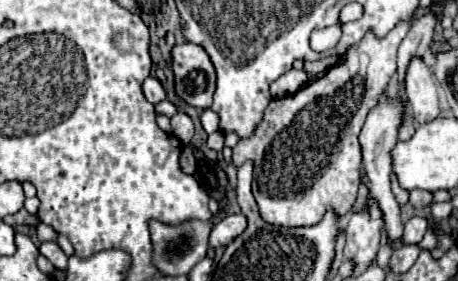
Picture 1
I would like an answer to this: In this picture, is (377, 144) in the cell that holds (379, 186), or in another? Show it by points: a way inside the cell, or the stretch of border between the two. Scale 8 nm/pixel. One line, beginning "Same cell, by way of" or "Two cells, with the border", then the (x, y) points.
Same cell, by way of (382, 165)

